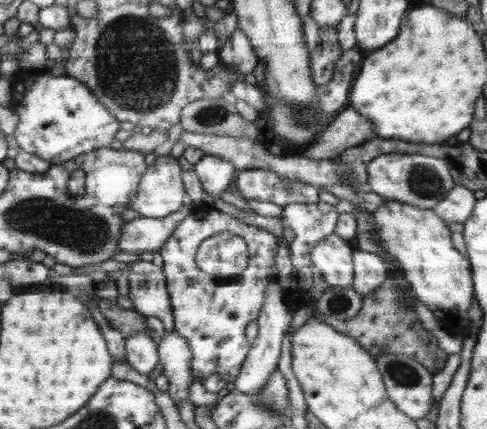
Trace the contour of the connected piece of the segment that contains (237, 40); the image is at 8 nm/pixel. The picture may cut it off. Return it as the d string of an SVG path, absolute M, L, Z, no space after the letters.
M239 29L234 30L229 38L221 42L219 56L221 58L219 62L226 66L235 66L239 73L245 75L251 74L258 64L257 54L253 52L249 38Z

